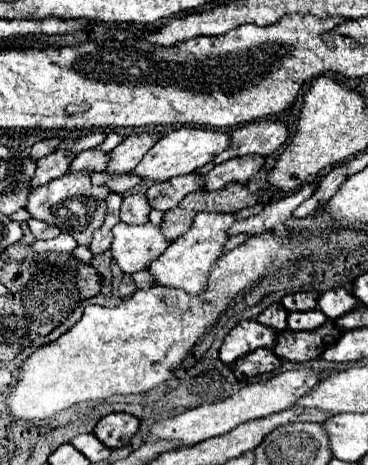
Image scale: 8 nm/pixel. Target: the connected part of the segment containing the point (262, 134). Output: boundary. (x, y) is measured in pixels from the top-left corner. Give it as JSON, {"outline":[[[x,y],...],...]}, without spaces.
{"outline":[[[252,122],[230,132],[230,146],[214,156],[214,164],[220,164],[236,156],[268,156],[288,138],[288,128],[282,122]]]}

